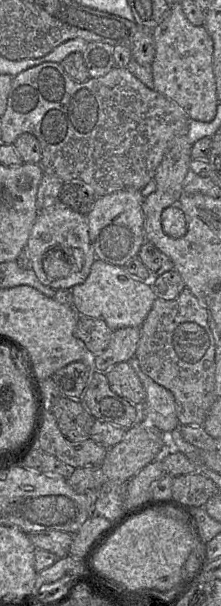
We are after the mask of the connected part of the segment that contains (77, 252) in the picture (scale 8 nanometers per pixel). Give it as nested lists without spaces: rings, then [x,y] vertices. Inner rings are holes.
[[[59,199],[45,206],[43,209],[38,210],[36,220],[24,249],[31,262],[31,269],[43,285],[57,290],[71,289],[85,282],[90,274],[91,266],[97,258],[90,243],[88,230],[86,216],[74,211]],[[54,248],[62,250],[71,265],[69,275],[61,279],[48,277],[43,269],[44,257],[51,254],[55,250]]]

